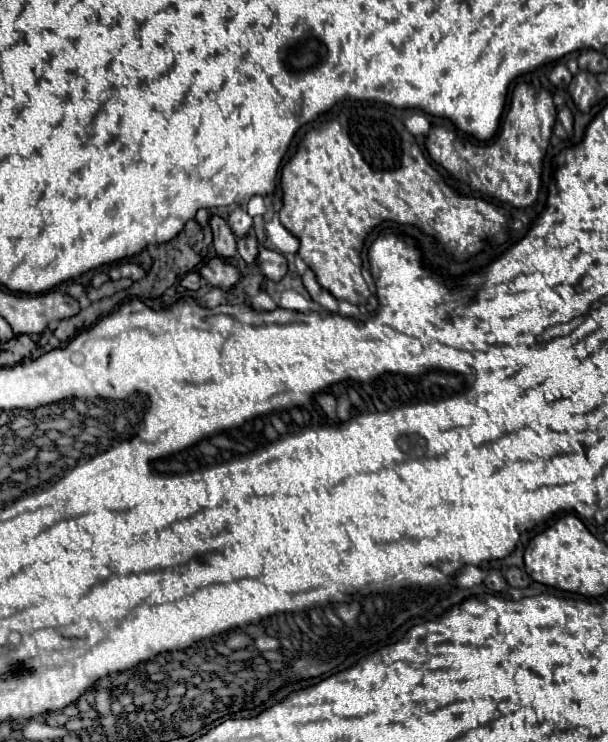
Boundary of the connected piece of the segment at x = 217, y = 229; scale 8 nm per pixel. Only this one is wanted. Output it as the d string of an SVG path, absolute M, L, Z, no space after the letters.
M210 217L210 227L214 233L214 249L218 257L232 259L236 255L236 237L222 217Z

